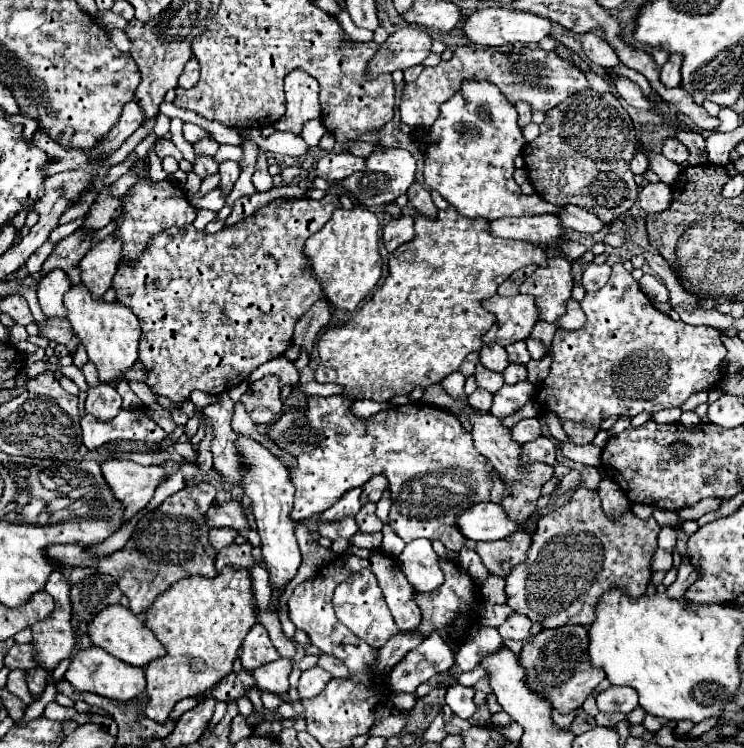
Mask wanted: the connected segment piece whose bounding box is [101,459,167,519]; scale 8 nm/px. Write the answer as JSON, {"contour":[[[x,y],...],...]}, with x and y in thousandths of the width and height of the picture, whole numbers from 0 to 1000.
{"contour":[[[144,614],[136,627],[152,662],[168,675],[168,694],[195,680],[208,654],[224,640],[219,624],[192,624],[168,614]]]}

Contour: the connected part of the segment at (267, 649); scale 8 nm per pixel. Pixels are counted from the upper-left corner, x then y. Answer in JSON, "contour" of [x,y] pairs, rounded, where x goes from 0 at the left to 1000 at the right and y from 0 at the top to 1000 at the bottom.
{"contour":[[[345,833],[329,852],[327,857],[327,868],[321,876],[321,884],[327,889],[329,897],[340,897],[356,886],[364,886],[375,881],[372,868],[367,865],[359,844]]]}

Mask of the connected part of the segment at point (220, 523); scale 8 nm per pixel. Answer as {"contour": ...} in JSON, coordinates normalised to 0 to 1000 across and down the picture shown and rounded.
{"contour":[[[321,664],[300,670],[297,675],[284,675],[281,683],[276,686],[276,697],[278,705],[308,705],[319,707],[324,717],[332,718],[337,723],[337,729],[348,729],[348,718],[343,710],[335,710],[335,701],[324,678]]]}

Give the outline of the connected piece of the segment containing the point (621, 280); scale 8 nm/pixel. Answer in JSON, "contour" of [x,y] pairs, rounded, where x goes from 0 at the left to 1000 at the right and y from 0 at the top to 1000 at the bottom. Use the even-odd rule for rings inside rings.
{"contour":[[[835,352],[824,354],[821,373],[810,386],[786,392],[781,410],[789,421],[786,437],[778,443],[749,440],[741,469],[741,496],[724,515],[724,531],[719,531],[724,544],[746,549],[754,563],[765,560],[805,571],[805,566],[821,555],[853,557],[864,549],[880,552],[888,547],[915,544],[931,525],[953,523],[972,507],[966,488],[977,469],[964,440],[931,437],[918,429],[905,429],[899,421],[883,416]]]}

